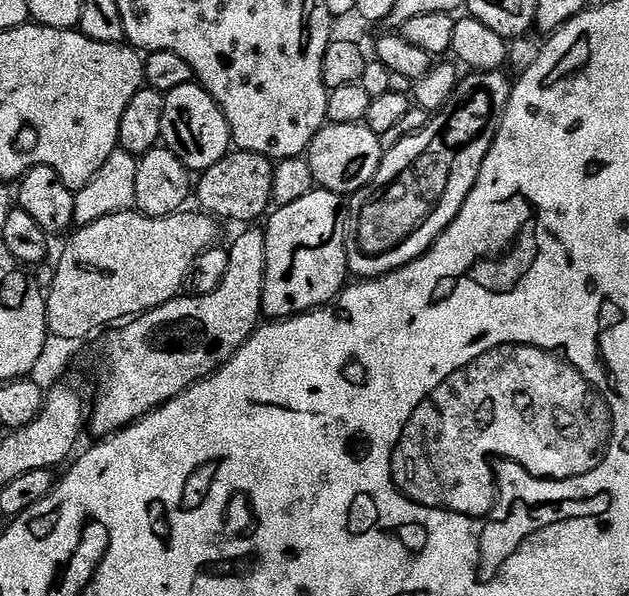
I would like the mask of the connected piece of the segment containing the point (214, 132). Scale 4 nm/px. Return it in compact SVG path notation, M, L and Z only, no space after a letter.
M197 81L180 84L180 88L172 88L165 95L160 142L184 163L187 170L203 172L230 153L232 143L228 120L224 120L224 112L202 85Z

